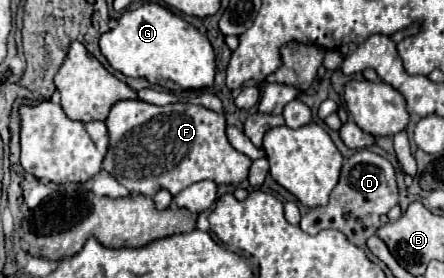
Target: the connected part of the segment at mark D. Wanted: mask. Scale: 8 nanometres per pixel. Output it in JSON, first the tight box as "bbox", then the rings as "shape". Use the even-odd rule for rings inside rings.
{"bbox":[301,149,399,247],"shape":[[[359,149],[355,155],[345,159],[341,167],[341,177],[337,187],[331,191],[331,199],[327,205],[311,209],[301,219],[301,229],[305,233],[319,233],[323,229],[339,229],[343,231],[355,245],[365,247],[365,241],[375,235],[375,231],[381,227],[381,215],[387,215],[393,205],[399,201],[399,191],[395,183],[395,169],[393,165],[369,151]]]}

